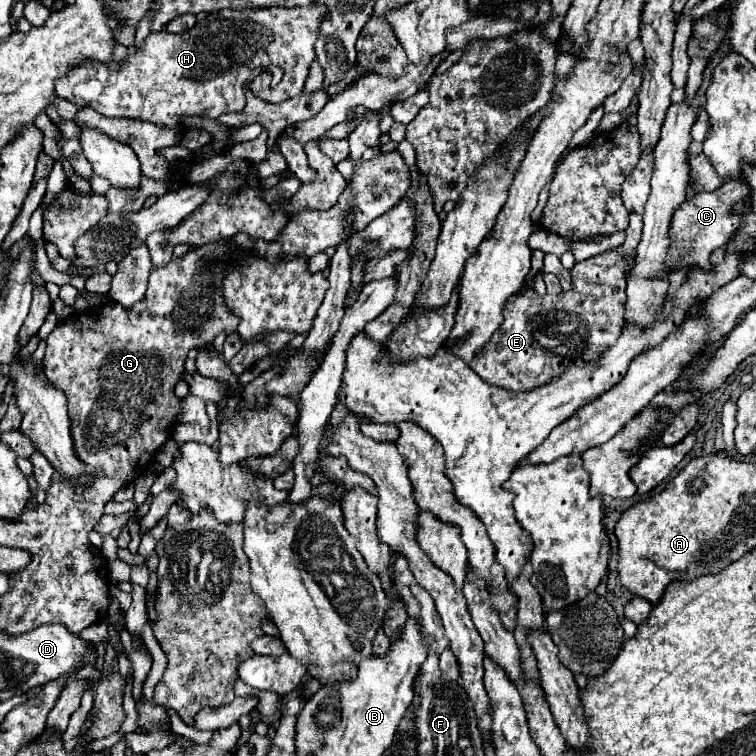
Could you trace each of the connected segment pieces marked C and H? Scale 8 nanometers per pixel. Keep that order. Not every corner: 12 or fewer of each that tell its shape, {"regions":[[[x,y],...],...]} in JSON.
{"regions":[[[730,179],[696,193],[674,213],[672,269],[712,269],[730,241],[750,187]],[[324,5],[208,13],[56,91],[178,129],[240,111],[268,57],[302,93]]]}

